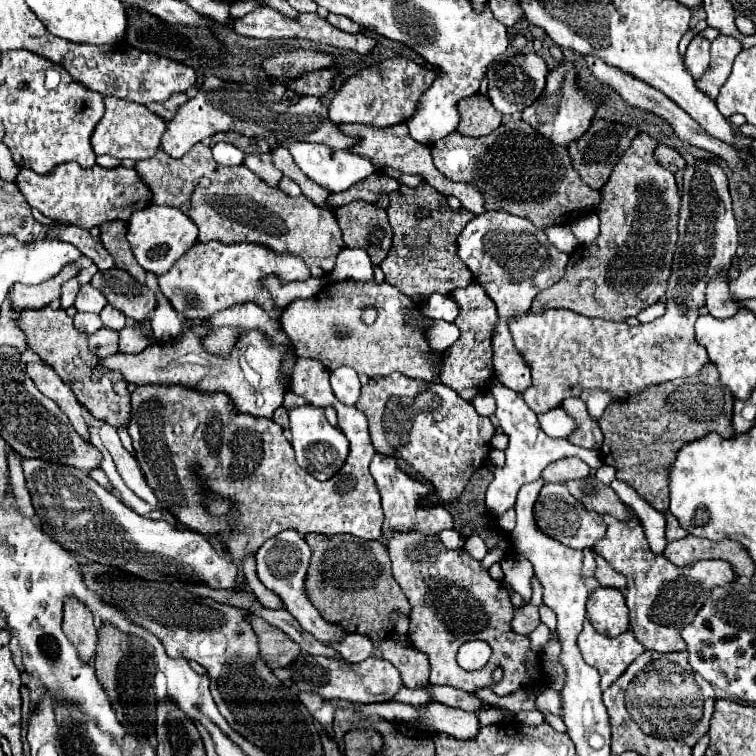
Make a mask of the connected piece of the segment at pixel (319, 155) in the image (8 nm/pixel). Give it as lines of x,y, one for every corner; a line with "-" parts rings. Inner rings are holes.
292,142
292,144
288,144
288,150
290,150
294,162
298,164
298,168
310,180
314,180
318,186
322,186
328,192
344,192
344,190
352,188
354,184
362,182
364,178
368,178
370,174
374,174
374,166
370,164
370,160
356,156
356,154
348,154
346,150
332,150
326,144

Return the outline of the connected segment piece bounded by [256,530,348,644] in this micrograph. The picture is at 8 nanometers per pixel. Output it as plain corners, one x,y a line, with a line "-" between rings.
284,530
278,536
264,542
264,546
258,550
258,554
256,554
258,578
266,588
270,588
272,592
276,592
282,598
286,610
300,622
300,626
306,632
310,632
322,644
340,644
348,636
348,632
342,626
336,626
334,622
324,620
304,594
304,578
306,578
310,554
312,552
310,552
310,546
304,542
304,536
300,536
296,530

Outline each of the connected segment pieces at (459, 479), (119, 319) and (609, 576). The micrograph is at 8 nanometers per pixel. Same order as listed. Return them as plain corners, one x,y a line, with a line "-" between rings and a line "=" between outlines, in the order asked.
400,372
370,378
370,382
362,386
356,408
368,418
376,452
406,460
418,474
434,484
442,502
460,498
472,474
488,458
490,438
496,432
492,420
480,416
474,404
460,398
452,388
440,386
440,382
412,380
=
110,304
104,306
104,310
100,312
100,318
102,318
102,324
110,330
122,330
126,326
126,316
116,308
112,308
=
596,556
594,578
598,580
600,586
610,586
610,588
618,588
618,590
622,590
626,586
626,578
620,572
616,572
602,556

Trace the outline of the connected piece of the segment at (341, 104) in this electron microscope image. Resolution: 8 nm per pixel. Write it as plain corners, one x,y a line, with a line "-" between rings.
404,56
366,66
344,80
340,90
334,94
332,102
328,104
328,116
334,124
358,122
358,124
370,124
378,128
406,122
408,116
416,112
422,94
436,78
438,78
438,70
420,66
414,60

